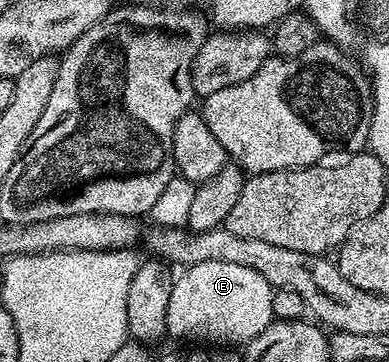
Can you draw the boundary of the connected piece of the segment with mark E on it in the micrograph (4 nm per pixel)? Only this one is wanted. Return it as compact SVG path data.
M202 261L175 278L168 301L167 334L206 345L244 345L273 322L274 288L260 273L228 261Z

